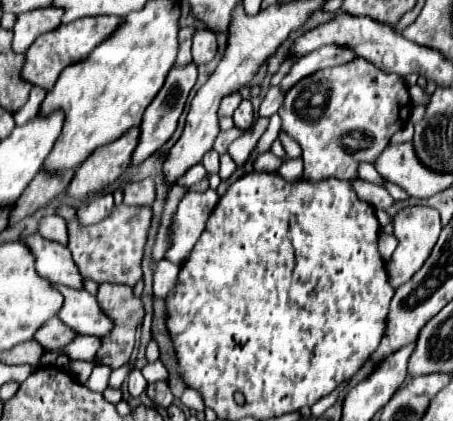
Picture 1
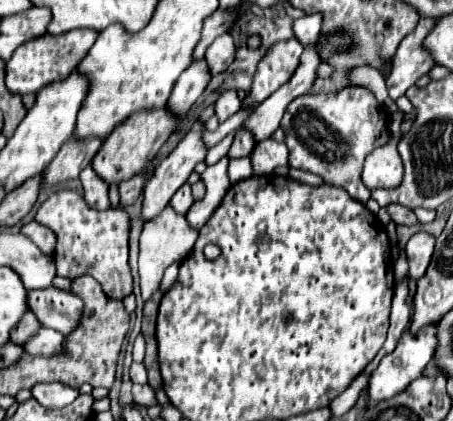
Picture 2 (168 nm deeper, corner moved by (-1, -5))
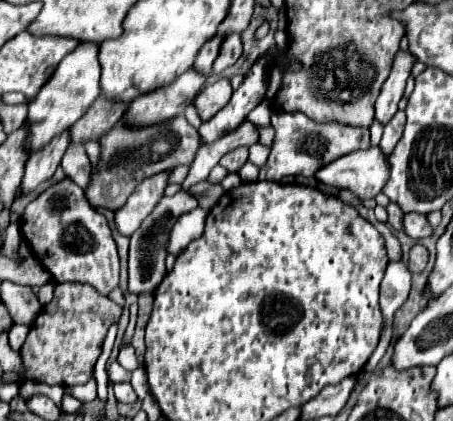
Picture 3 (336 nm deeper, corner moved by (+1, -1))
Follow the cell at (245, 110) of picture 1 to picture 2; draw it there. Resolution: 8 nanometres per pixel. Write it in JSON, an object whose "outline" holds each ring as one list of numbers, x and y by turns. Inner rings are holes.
{"outline":[[239,127,237,133,235,133,235,139,233,139,233,145,231,145,231,149,229,149,227,155,231,159,235,159,235,157,247,157,247,155,251,155,253,147,255,147,253,133,249,133,249,129,245,129,245,127]]}

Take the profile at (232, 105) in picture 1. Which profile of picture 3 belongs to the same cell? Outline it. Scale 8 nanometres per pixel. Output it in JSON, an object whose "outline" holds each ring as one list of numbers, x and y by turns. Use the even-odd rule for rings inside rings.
{"outline":[[221,77,219,81,215,81,211,85,205,85,193,101,201,121,209,121,219,109,223,109,229,103,231,95,233,95,231,83,225,77]]}

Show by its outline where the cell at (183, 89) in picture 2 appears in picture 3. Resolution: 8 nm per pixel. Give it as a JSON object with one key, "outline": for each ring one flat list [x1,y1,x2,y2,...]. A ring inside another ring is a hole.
{"outline":[[217,35,211,41,207,41,207,45,203,45,203,49,199,51,199,55,195,59,195,65,193,65,199,73,205,73,205,75,211,73,211,65,215,61,215,57,219,55,219,47,221,47,223,39,225,39,225,35]]}

